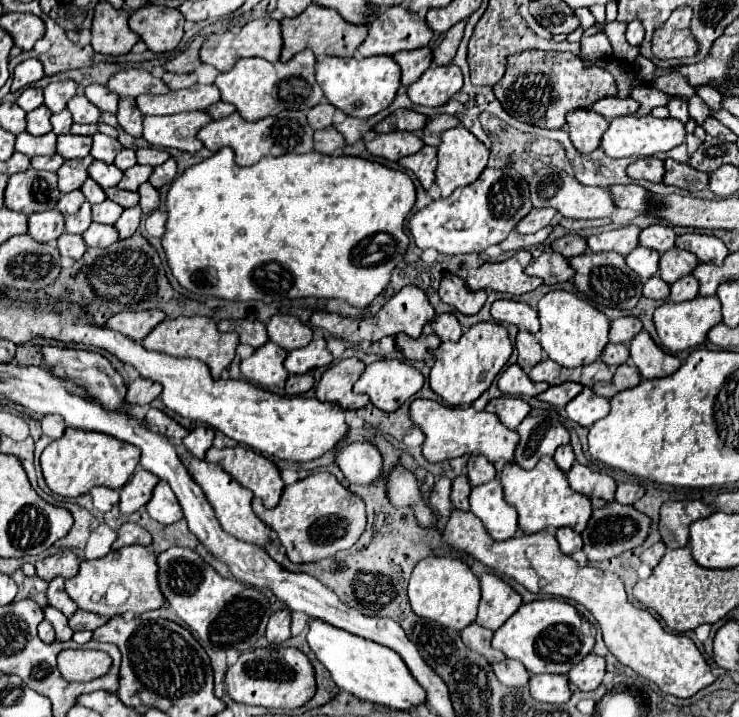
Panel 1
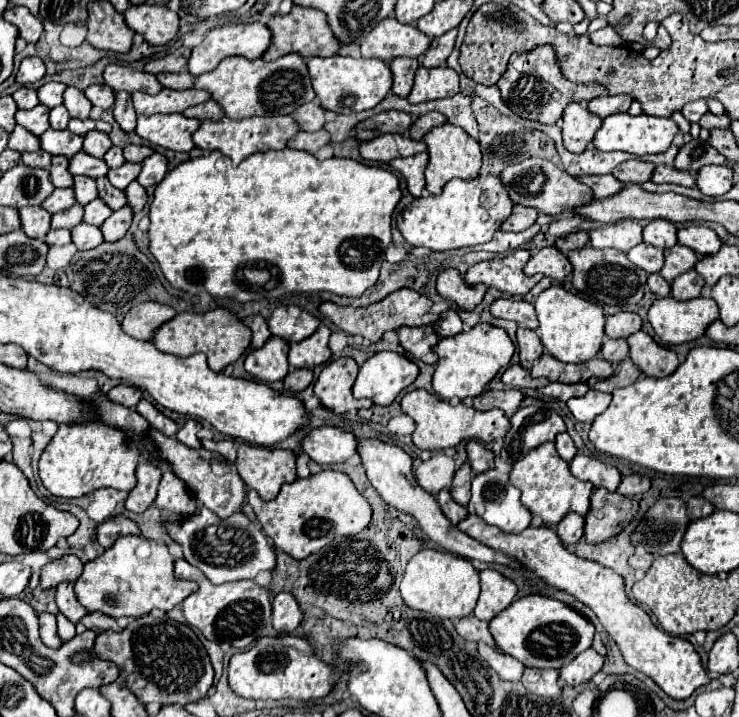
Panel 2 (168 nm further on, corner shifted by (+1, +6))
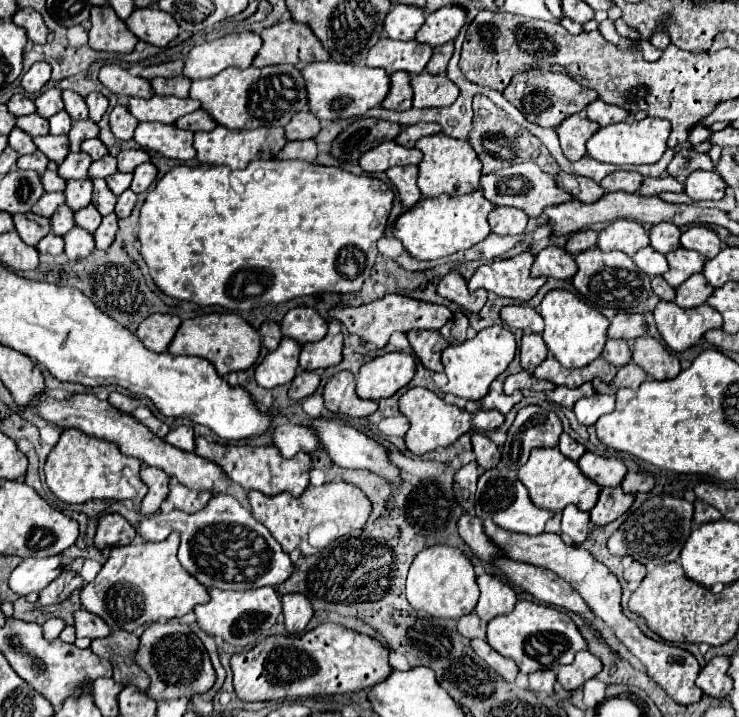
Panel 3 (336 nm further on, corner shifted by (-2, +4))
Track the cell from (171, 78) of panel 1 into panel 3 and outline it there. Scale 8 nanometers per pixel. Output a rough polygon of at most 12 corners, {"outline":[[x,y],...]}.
{"outline":[[175,78],[151,80],[155,94],[187,98],[191,80]]}

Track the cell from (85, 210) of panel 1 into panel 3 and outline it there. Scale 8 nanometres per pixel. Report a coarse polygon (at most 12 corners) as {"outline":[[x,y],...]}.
{"outline":[[63,206],[51,216],[51,232],[65,236],[75,226],[73,210]]}

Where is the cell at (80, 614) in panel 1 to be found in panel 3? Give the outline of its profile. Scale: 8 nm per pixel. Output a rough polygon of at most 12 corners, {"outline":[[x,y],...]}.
{"outline":[[125,630],[93,638],[91,650],[113,664],[123,686],[143,686],[147,674],[135,664],[139,638]]}

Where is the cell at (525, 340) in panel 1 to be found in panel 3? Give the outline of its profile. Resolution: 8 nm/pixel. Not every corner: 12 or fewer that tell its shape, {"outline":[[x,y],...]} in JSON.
{"outline":[[541,334],[521,338],[521,366],[533,370],[545,360],[547,346]]}

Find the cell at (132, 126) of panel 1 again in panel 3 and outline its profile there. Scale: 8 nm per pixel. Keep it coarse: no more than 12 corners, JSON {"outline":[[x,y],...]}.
{"outline":[[123,102],[111,110],[111,132],[131,140],[139,120]]}

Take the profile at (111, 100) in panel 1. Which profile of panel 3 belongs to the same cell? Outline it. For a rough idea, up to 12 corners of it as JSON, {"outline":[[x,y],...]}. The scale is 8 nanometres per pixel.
{"outline":[[99,92],[85,98],[89,118],[99,122],[109,100]]}

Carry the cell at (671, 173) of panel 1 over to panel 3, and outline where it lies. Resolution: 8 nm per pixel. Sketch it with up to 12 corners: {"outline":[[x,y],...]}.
{"outline":[[673,176],[645,178],[639,194],[683,192],[683,184]]}

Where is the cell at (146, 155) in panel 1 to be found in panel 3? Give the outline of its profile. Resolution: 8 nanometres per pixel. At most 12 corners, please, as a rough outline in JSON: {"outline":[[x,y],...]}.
{"outline":[[141,148],[121,150],[117,156],[119,172],[133,172],[149,160]]}

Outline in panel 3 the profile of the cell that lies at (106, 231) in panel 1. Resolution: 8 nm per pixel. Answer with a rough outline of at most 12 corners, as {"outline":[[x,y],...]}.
{"outline":[[71,228],[65,238],[65,254],[79,260],[95,250],[93,234]]}

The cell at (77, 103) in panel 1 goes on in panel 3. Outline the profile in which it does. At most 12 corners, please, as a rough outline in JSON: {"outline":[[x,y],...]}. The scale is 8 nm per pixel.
{"outline":[[63,90],[65,110],[73,120],[87,118],[85,100],[73,92]]}

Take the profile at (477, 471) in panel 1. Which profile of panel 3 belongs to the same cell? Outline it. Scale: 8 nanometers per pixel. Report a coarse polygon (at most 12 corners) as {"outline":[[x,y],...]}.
{"outline":[[475,432],[473,452],[483,470],[499,464],[501,452],[485,434]]}

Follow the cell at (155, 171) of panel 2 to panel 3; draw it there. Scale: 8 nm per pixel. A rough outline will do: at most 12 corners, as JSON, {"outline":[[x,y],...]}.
{"outline":[[151,162],[137,166],[131,190],[135,194],[157,180],[157,166]]}

